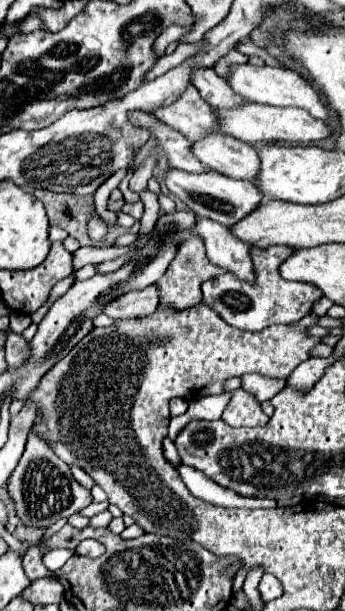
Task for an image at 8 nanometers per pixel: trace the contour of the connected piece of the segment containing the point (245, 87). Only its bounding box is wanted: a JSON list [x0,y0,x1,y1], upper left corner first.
[225,63,327,121]

